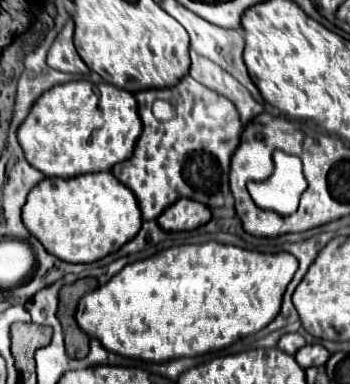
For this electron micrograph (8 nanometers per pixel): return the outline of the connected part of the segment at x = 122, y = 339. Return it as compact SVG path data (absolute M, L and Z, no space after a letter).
M219 242L175 246L153 258L127 264L107 284L85 294L79 300L75 320L85 334L97 338L107 350L121 356L141 358L147 362L197 356L209 350L225 348L233 340L265 328L279 314L283 292L295 270L297 258L285 252L261 254Z

